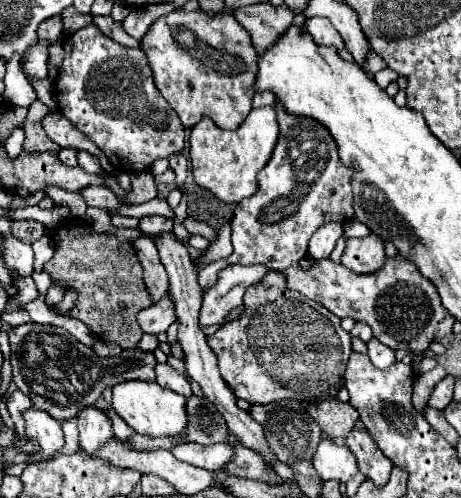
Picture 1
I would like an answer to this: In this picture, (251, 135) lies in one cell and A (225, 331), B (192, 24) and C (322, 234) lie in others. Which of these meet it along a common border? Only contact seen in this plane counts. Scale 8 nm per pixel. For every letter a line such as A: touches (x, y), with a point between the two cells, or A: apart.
A: apart
B: touches (221, 127)
C: apart

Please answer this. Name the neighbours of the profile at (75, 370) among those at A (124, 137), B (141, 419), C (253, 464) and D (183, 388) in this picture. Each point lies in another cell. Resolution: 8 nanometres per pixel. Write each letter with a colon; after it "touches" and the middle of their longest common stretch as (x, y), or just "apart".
A: apart
B: touches (133, 379)
C: apart
D: touches (155, 372)

